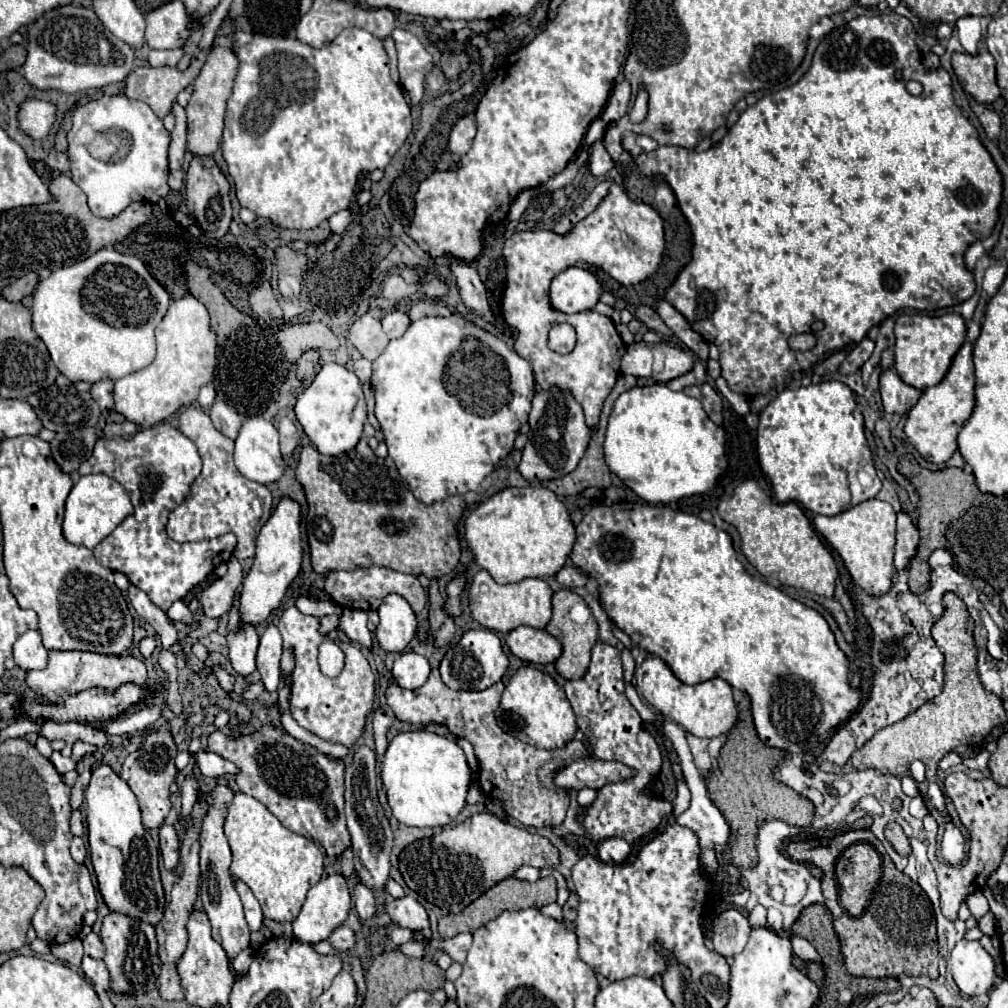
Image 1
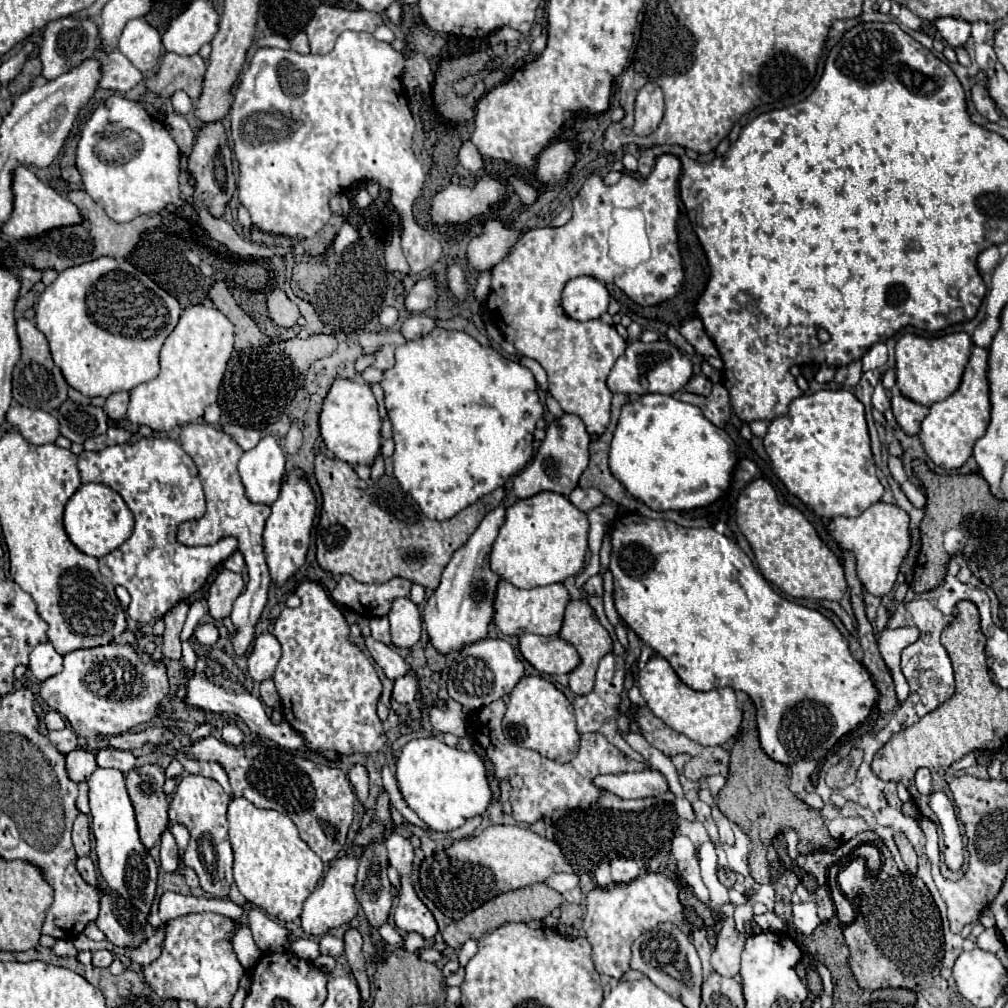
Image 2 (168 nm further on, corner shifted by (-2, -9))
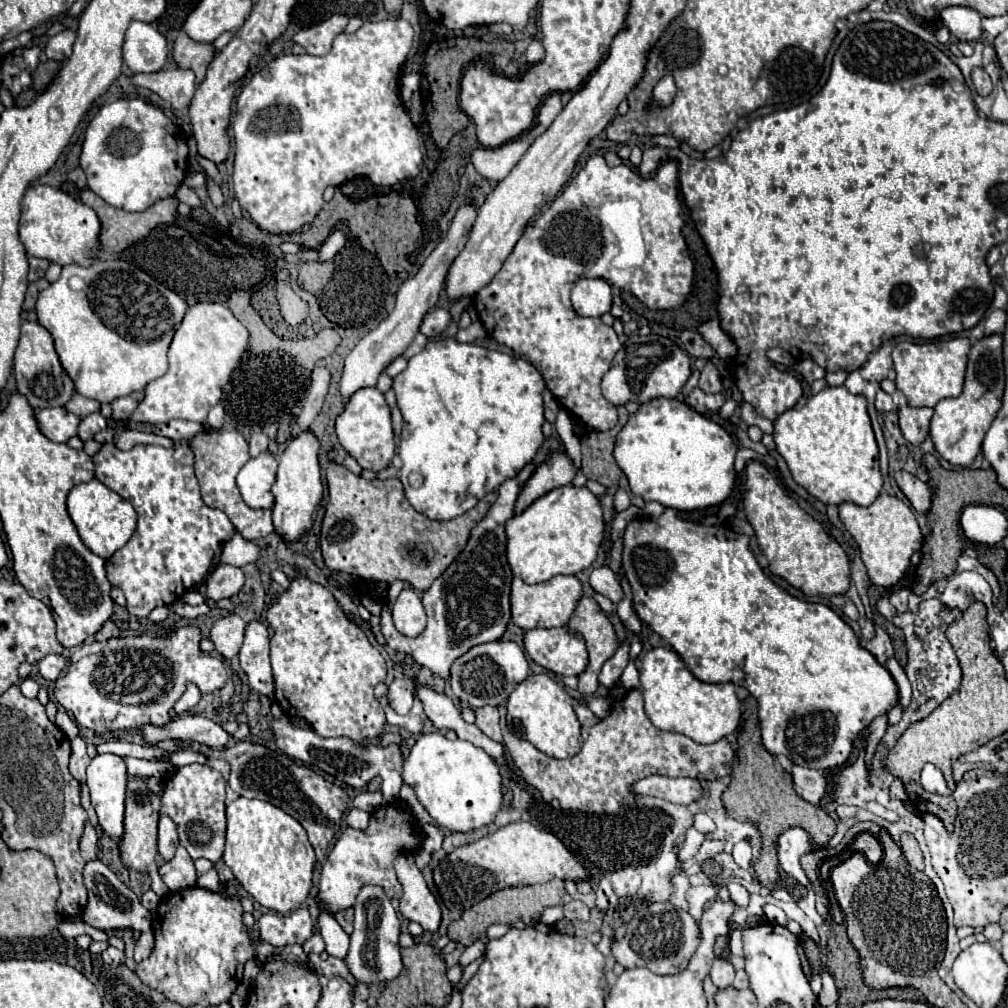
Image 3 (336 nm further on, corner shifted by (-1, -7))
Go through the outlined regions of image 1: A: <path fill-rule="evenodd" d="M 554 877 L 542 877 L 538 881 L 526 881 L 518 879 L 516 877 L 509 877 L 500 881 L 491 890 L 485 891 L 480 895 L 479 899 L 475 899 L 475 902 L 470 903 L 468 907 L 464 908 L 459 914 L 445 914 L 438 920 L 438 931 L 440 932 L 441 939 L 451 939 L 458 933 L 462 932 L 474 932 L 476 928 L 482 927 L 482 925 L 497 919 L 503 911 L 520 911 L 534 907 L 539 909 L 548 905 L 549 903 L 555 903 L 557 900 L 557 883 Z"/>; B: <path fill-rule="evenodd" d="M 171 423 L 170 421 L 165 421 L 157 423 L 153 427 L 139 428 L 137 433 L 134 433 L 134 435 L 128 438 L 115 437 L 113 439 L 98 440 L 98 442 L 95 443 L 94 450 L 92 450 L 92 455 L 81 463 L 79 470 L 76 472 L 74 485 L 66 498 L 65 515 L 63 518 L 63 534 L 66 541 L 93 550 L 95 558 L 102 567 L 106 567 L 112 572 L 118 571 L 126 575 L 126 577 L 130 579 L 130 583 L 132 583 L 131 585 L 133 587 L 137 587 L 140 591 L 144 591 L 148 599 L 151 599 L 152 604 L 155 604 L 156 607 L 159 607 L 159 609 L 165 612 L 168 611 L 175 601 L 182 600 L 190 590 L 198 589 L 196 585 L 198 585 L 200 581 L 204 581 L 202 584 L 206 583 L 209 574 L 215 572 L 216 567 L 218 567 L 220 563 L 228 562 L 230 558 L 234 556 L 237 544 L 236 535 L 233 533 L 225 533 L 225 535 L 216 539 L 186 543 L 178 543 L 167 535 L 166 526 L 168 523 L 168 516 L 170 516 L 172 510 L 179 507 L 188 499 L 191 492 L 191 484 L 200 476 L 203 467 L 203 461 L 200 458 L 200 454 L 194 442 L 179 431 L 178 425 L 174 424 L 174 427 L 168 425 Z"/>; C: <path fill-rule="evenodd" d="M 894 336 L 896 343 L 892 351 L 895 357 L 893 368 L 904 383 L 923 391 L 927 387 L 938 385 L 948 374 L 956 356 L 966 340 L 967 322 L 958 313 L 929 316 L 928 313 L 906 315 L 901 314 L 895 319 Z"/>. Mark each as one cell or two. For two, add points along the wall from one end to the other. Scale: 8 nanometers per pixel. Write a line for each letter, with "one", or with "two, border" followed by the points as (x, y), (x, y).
A: one
B: two, border (76, 475), (103, 472), (111, 476), (124, 489), (132, 505), (132, 511), (93, 550)
C: one

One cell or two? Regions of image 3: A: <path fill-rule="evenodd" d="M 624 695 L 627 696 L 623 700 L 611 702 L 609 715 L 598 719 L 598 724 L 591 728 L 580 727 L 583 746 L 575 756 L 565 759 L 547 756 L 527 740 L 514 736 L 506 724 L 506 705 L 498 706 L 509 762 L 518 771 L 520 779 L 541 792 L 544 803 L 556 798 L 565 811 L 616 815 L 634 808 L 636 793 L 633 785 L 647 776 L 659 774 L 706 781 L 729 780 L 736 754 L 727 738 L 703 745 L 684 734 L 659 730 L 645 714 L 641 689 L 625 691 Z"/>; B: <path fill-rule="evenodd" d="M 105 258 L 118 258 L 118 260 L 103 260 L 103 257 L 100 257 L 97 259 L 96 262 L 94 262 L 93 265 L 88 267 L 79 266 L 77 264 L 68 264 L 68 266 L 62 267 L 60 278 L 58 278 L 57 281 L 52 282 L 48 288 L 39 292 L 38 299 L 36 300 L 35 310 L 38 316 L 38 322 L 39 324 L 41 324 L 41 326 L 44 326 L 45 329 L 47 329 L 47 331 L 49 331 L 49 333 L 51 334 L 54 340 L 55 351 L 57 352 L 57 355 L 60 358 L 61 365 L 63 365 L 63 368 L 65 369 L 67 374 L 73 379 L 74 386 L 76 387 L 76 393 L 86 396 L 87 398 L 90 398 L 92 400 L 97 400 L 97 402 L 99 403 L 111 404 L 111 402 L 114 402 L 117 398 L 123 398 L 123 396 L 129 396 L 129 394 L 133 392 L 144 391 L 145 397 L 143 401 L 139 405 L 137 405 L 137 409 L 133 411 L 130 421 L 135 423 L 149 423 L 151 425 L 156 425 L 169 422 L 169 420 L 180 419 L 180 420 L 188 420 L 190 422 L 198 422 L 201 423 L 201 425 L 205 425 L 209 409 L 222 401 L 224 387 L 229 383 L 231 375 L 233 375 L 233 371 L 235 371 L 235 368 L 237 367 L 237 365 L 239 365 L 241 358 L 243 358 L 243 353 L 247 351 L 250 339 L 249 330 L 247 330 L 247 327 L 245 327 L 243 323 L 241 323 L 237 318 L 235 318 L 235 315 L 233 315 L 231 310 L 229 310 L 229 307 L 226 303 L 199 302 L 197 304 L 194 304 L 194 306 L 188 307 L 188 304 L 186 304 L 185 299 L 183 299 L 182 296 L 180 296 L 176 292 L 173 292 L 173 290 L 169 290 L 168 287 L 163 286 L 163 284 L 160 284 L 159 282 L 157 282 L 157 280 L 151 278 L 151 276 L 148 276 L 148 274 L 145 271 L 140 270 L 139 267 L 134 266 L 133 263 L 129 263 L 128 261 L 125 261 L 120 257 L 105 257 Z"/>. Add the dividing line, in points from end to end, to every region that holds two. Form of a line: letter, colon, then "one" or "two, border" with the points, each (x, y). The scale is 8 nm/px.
A: one
B: two, border (188, 307), (168, 345), (166, 370), (153, 379), (144, 390)

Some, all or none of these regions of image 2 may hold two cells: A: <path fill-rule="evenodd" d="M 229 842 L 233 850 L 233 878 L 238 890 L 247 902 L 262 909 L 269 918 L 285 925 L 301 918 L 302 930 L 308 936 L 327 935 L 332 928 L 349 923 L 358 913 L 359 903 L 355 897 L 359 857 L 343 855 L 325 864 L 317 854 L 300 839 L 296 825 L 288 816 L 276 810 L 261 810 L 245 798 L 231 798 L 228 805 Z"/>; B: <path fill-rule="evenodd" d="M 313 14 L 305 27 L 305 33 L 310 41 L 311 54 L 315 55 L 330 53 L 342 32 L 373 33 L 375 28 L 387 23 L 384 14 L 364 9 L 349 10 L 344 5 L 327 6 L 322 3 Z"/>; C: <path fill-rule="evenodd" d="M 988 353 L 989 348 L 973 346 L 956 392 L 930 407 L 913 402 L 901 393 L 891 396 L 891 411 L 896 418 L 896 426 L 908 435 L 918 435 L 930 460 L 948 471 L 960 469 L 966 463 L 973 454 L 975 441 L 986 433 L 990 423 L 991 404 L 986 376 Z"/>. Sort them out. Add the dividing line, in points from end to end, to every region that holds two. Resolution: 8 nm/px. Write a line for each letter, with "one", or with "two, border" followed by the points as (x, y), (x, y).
A: two, border (327, 865), (321, 879), (303, 901), (301, 917)
B: one
C: two, border (929, 407), (926, 415), (920, 422), (918, 434)

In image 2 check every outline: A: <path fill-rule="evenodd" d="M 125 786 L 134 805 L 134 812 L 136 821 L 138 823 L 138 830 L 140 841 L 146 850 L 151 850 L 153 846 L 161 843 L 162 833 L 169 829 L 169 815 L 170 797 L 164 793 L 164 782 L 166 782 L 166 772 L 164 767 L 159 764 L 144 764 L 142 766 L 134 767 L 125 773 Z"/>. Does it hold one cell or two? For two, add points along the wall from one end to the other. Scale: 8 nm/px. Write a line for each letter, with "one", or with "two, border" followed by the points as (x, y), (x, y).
A: one

